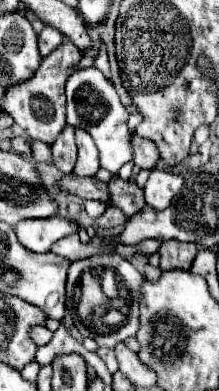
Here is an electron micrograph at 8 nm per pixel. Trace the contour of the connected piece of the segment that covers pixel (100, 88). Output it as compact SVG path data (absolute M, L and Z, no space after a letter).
M92 66L92 68L80 70L68 78L66 98L68 98L66 122L70 126L82 126L84 130L90 132L90 136L94 138L94 144L100 152L100 168L116 174L122 164L132 160L132 150L130 150L130 136L132 134L126 126L128 112L122 106L116 90L106 80L106 76Z

